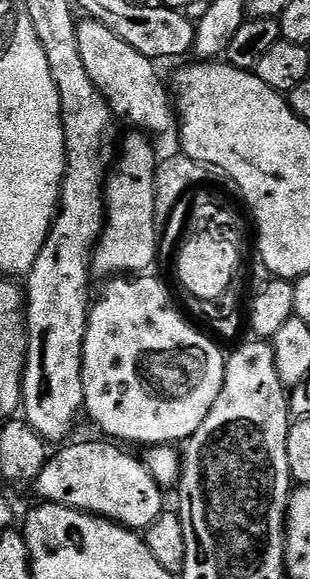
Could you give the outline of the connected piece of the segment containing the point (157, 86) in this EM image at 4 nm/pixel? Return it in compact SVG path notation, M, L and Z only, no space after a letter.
M90 19L80 20L77 24L77 51L81 55L81 63L85 63L85 72L89 79L93 79L93 87L103 96L111 108L112 114L131 124L130 128L142 131L148 135L167 133L176 128L177 114L169 89L159 82L159 73L156 62L141 55L117 39L109 27Z

